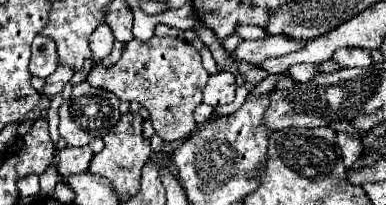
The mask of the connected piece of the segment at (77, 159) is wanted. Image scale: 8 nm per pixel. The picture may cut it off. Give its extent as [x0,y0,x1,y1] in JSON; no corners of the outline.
[56,147,94,177]

